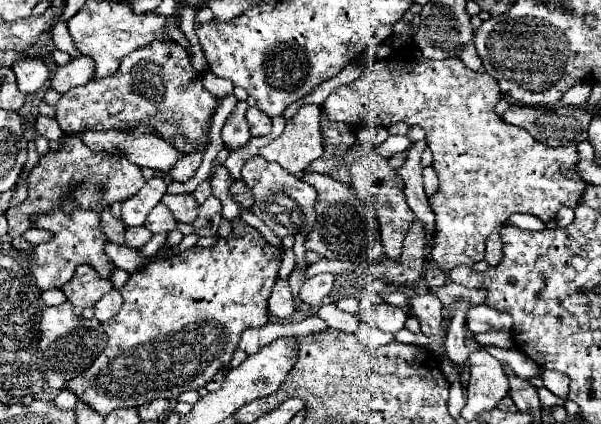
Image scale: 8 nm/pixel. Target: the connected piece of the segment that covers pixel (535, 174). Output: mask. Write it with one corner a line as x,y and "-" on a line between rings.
405,47
373,63
357,81
337,87
323,103
329,121
383,127
403,121
425,129
439,177
439,191
429,197
437,215
433,261
443,271
481,261
487,237
513,213
529,213
547,223
561,205
575,207
585,187
575,171
577,147
549,147
529,131
507,125
493,113
499,95
491,75
467,69
459,57
433,61
421,57
417,47

